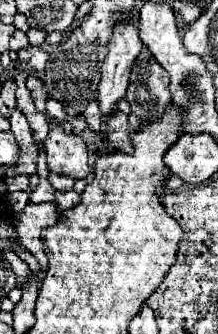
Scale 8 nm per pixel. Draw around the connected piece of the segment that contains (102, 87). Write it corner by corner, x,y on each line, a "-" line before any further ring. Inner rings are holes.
127,21
113,27
113,37
107,47
107,57
103,61
99,81
99,109
103,115
117,113
115,105
121,97
125,97
129,85
129,71
141,49
143,43
139,39
137,23

